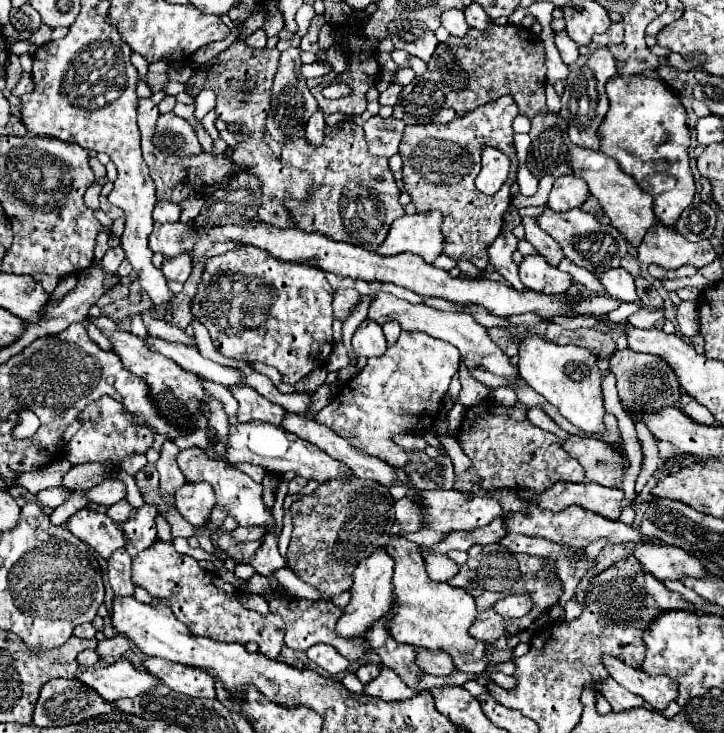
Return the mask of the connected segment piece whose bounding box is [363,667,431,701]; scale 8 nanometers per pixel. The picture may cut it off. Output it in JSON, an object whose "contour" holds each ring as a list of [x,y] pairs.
{"contour":[[[383,667],[381,673],[363,687],[363,693],[369,697],[383,699],[383,701],[403,701],[403,699],[415,697],[429,685],[431,685],[429,677],[425,675],[425,677],[421,677],[417,687],[407,687],[395,671],[389,671],[389,667]]]}

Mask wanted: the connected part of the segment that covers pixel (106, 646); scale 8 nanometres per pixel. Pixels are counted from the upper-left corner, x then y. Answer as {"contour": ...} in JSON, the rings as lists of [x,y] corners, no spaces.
{"contour":[[[121,633],[111,639],[105,639],[97,645],[97,651],[101,657],[113,657],[113,659],[119,659],[127,649],[129,649],[129,639]]]}

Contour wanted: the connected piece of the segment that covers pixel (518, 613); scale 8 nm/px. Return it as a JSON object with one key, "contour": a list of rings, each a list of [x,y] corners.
{"contour":[[[529,593],[525,595],[509,595],[505,599],[499,599],[493,609],[503,617],[525,617],[533,607],[533,599]]]}

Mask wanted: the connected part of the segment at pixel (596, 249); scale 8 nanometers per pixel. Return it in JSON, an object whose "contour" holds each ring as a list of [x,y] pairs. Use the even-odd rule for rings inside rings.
{"contour":[[[547,207],[543,209],[543,215],[537,217],[537,223],[543,231],[547,231],[553,239],[557,239],[563,247],[563,253],[569,261],[575,265],[595,271],[595,275],[619,267],[621,257],[627,253],[627,241],[625,237],[611,225],[601,225],[593,215],[585,213],[583,209],[571,209],[567,213],[553,213]]]}

